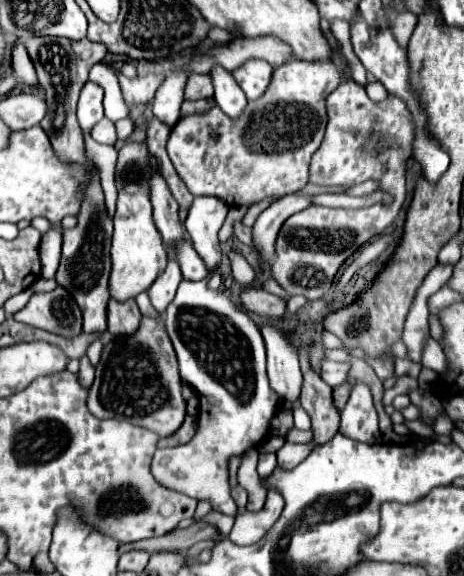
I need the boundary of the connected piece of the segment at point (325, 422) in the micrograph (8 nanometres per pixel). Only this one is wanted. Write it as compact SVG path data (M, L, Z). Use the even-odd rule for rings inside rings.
M300 345L300 365L302 365L303 383L300 393L300 405L308 411L312 419L314 441L320 445L332 439L338 433L340 413L332 405L332 387L312 369L308 359L310 345Z

